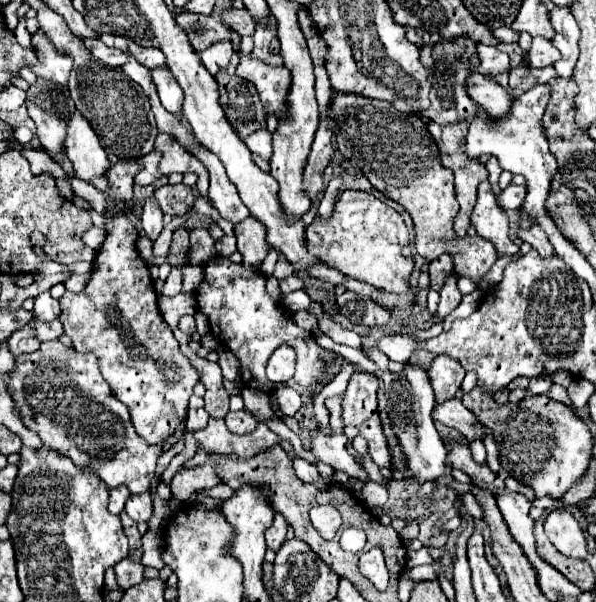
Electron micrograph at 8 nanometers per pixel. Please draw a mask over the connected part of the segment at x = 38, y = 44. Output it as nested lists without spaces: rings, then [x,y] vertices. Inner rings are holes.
[[[36,31],[32,35],[32,47],[38,55],[38,63],[32,67],[32,71],[42,79],[48,79],[58,85],[66,85],[68,77],[70,77],[70,69],[72,69],[72,59],[66,55],[60,55],[46,41],[42,31]]]

